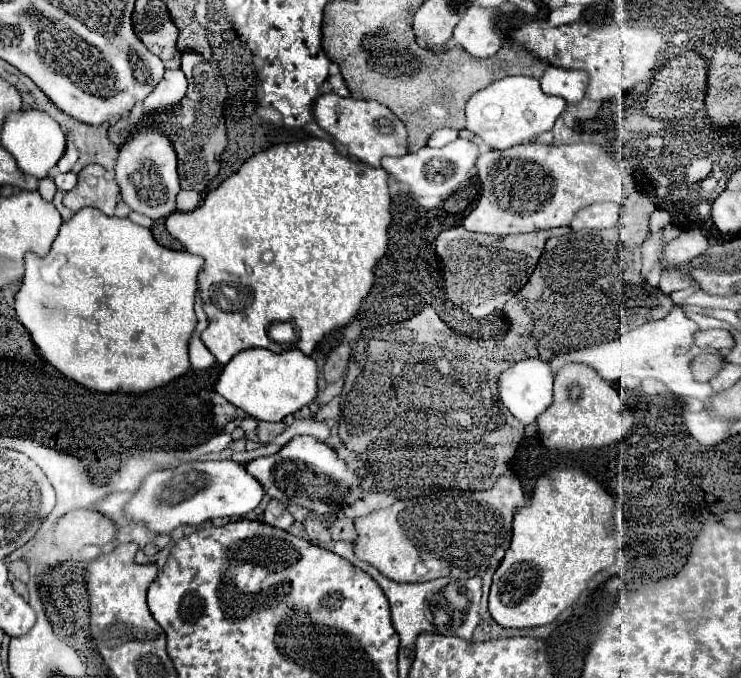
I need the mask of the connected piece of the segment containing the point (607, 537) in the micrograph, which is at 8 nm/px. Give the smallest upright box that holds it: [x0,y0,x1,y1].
[490,466,622,628]

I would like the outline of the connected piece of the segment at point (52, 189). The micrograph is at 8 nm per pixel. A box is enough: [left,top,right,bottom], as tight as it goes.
[38,178,56,202]

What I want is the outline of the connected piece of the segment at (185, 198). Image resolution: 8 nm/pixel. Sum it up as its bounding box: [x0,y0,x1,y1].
[178,190,202,212]

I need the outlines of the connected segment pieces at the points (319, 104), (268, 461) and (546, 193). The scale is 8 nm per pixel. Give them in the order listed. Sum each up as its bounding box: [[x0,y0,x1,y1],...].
[[314,92,406,166],[246,436,360,514],[464,142,632,236]]

